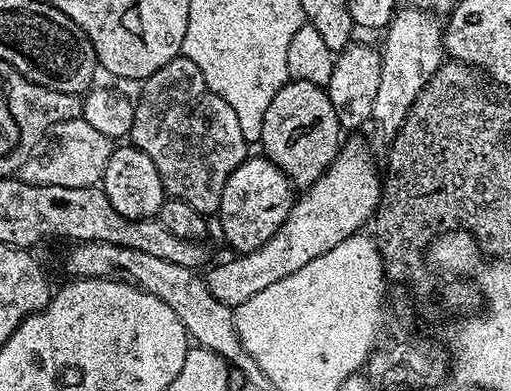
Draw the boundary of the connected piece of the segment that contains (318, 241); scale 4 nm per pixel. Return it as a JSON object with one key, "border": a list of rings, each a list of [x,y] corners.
{"border":[[[349,140],[339,147],[338,157],[330,169],[295,199],[288,218],[284,218],[280,230],[276,230],[264,246],[245,254],[231,255],[227,264],[215,263],[209,269],[211,272],[205,273],[212,298],[224,302],[232,310],[239,308],[248,298],[256,298],[256,294],[280,282],[280,278],[288,278],[288,274],[296,274],[300,266],[308,266],[312,258],[320,258],[348,237],[359,235],[365,229],[362,227],[373,221],[382,197],[380,168],[374,165],[364,141]]]}

